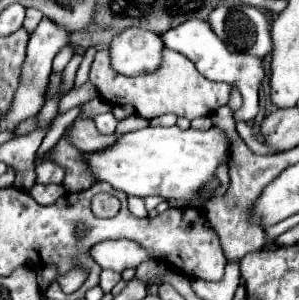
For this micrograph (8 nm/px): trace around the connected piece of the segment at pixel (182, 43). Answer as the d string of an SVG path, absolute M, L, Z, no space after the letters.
M191 18L191 22L183 22L183 26L177 26L175 30L167 30L167 34L163 34L161 38L163 38L165 48L171 48L171 50L187 56L205 78L209 78L213 82L235 84L241 90L243 106L235 112L235 122L251 122L257 116L257 112L259 112L259 86L265 76L263 66L261 66L261 58L229 52L227 46L215 36L215 32L211 30L211 26L205 20Z

